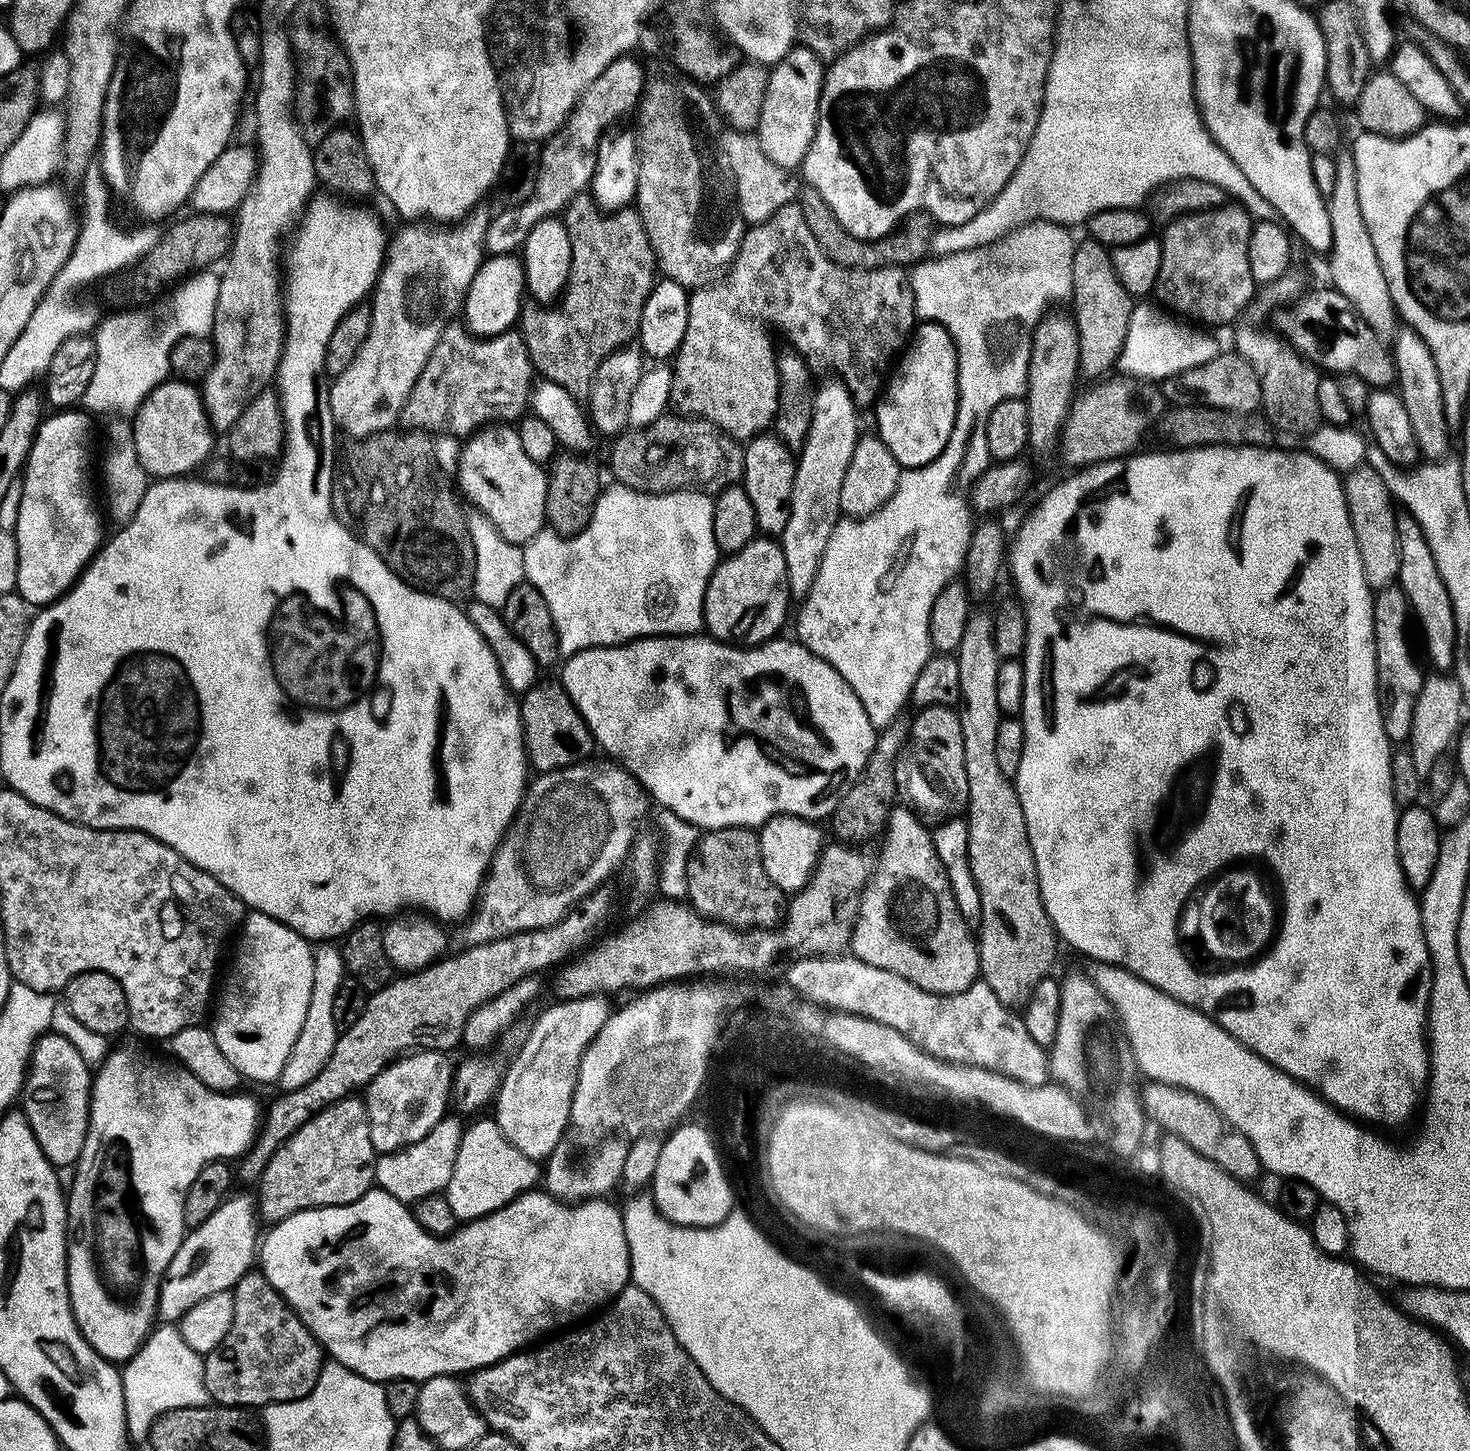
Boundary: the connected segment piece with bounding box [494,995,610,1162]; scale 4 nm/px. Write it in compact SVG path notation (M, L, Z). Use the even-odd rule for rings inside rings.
M598 995L552 1002L533 1022L524 1045L517 1050L508 1069L503 1069L500 1087L494 1097L494 1119L502 1134L527 1158L544 1162L569 1131L579 1063L610 1013L604 1000L607 999L603 995Z

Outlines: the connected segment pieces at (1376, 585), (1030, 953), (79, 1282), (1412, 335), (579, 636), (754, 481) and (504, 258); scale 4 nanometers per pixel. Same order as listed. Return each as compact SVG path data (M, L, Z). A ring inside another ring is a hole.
M1368 462L1348 471L1342 483L1354 538L1358 542L1358 554L1362 554L1362 574L1366 574L1368 587L1379 590L1395 585L1398 574L1397 513L1392 512L1394 501L1388 493L1388 488L1375 467Z
M977 611L975 614L968 617L966 622L966 630L962 633L962 642L956 647L955 658L958 662L958 675L962 681L960 690L960 702L958 711L960 713L960 721L962 722L962 758L966 758L966 786L968 787L968 807L966 809L966 819L968 821L968 833L970 834L970 846L968 847L968 857L970 858L970 874L974 874L974 882L978 886L978 898L982 898L982 914L978 925L978 947L980 950L980 974L979 979L986 985L990 986L990 990L994 990L994 994L998 994L998 1002L1002 1002L1002 1006L1013 1010L1023 1009L1028 1003L1030 994L1034 990L1034 986L1038 986L1040 980L1045 979L1049 975L1048 972L1052 968L1052 963L1056 960L1056 944L1058 945L1058 937L1056 930L1053 928L1050 918L1046 914L1046 906L1042 902L1042 894L1040 893L1040 883L1038 882L1038 870L1034 862L1034 854L1030 850L1030 838L1026 830L1026 818L1022 814L1022 802L1016 793L1016 786L1013 777L1002 774L1002 769L998 767L998 757L996 757L996 735L998 734L998 726L1002 719L1002 713L998 706L998 670L1000 669L1001 658L998 650L994 646L994 622L993 617L987 612Z
M120 1048L117 1052L112 1052L100 1064L100 1069L95 1069L92 1078L92 1104L88 1108L88 1133L86 1134L86 1142L82 1146L82 1154L79 1160L74 1165L74 1173L76 1177L72 1180L72 1192L67 1193L66 1203L68 1205L68 1297L72 1303L72 1313L76 1319L77 1326L80 1327L80 1332L86 1338L86 1342L92 1347L99 1356L111 1360L113 1362L127 1362L135 1352L138 1351L147 1340L149 1333L158 1320L158 1309L160 1306L160 1281L164 1278L164 1272L170 1266L170 1258L174 1258L174 1254L178 1254L178 1246L183 1242L186 1229L184 1227L184 1219L182 1218L182 1206L186 1198L186 1190L190 1190L190 1182L194 1182L194 1178L198 1178L198 1170L202 1170L202 1166L212 1164L215 1160L223 1160L225 1162L235 1161L237 1158L244 1155L253 1144L256 1143L256 1133L259 1132L262 1123L261 1113L248 1112L252 1108L252 1104L246 1097L240 1096L239 1091L235 1092L215 1092L211 1086L198 1082L198 1078L194 1078L194 1074L190 1074L190 1070L186 1070L179 1063L171 1062L167 1064L164 1060L151 1060L148 1056L139 1056L136 1052L131 1052L128 1048Z
M1407 326L1396 328L1390 340L1390 351L1396 364L1398 394L1402 398L1402 406L1406 406L1406 415L1410 418L1421 457L1428 462L1443 460L1450 452L1450 431L1443 412L1442 382L1439 381L1438 366L1434 366L1434 354L1430 354L1430 346L1426 346L1423 338Z
M613 483L611 487L601 491L590 522L575 536L561 536L545 526L523 545L524 575L550 606L564 658L590 647L630 644L646 636L691 636L704 628L706 586L722 556L714 542L713 497L703 490L635 492L624 484ZM566 542L576 546L572 550L576 562L570 574L568 548L552 548L566 546Z
M775 434L752 437L743 445L744 474L742 487L750 494L750 506L754 506L756 527L765 537L778 538L786 530L790 490L794 486L796 456Z
M513 253L487 257L475 272L462 305L462 323L473 336L497 336L507 332L520 319L526 285L523 261Z

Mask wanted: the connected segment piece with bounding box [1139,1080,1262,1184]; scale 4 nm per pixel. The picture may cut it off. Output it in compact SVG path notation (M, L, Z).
M1145 1081L1140 1088L1140 1102L1144 1108L1145 1117L1152 1123L1156 1122L1160 1127L1170 1132L1175 1139L1180 1139L1196 1153L1201 1154L1204 1158L1209 1158L1215 1165L1222 1166L1227 1173L1235 1177L1241 1183L1251 1183L1259 1172L1262 1172L1262 1165L1257 1156L1257 1151L1254 1146L1251 1146L1250 1140L1242 1135L1241 1132L1232 1128L1224 1116L1213 1104L1202 1098L1201 1095L1194 1094L1193 1091L1188 1091L1185 1088L1176 1087L1173 1084L1162 1083L1158 1081Z

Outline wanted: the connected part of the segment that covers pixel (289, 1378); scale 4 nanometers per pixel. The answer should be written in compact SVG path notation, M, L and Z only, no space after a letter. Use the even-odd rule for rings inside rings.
M259 1270L246 1273L236 1283L236 1287L231 1289L231 1294L234 1298L234 1322L230 1322L226 1338L222 1338L222 1342L218 1342L218 1346L203 1357L204 1385L209 1401L225 1408L263 1410L269 1404L306 1398L306 1394L314 1390L320 1377L320 1369L326 1363L326 1353L314 1334Z

